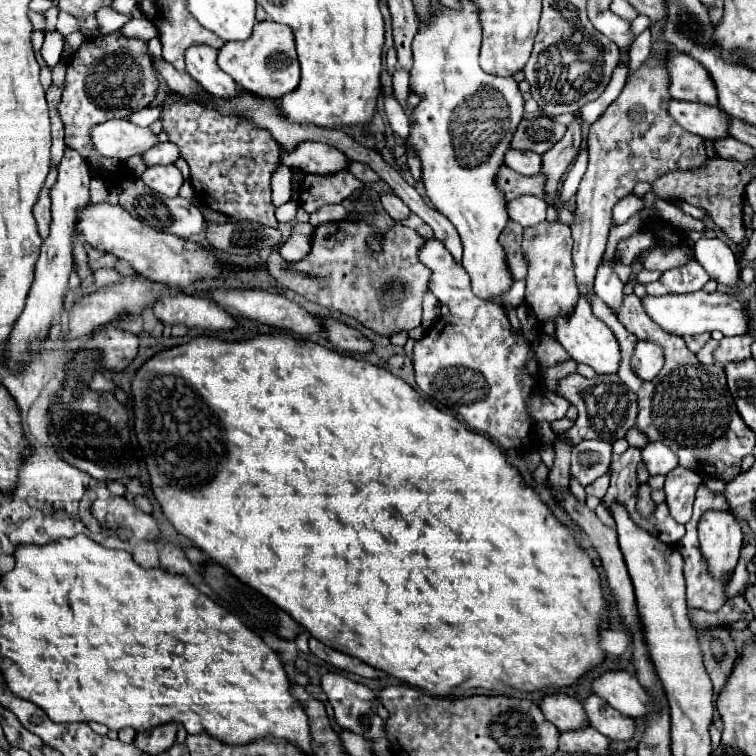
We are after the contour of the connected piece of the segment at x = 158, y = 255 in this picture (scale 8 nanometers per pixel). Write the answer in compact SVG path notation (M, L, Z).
M90 204L82 210L78 216L78 230L84 236L84 240L104 252L112 252L116 258L126 260L140 276L146 276L154 282L174 286L174 288L190 288L190 284L202 282L202 280L212 280L218 276L226 274L240 274L246 268L220 262L214 254L214 250L204 248L196 242L182 240L174 234L166 232L156 232L132 218L124 208L120 206L110 206L110 204Z

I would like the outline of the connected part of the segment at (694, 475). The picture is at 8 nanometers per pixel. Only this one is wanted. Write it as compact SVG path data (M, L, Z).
M676 466L670 474L666 474L666 504L676 522L686 524L692 516L692 502L698 486L702 484L702 474Z

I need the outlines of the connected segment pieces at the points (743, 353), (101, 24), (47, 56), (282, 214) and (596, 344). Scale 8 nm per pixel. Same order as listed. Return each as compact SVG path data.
M742 334L742 336L726 336L720 340L718 348L714 350L714 360L718 366L724 366L732 360L746 360L750 358L750 344L752 344L752 336L750 334Z
M100 8L96 12L96 22L98 22L98 32L100 34L112 34L116 32L124 22L128 22L126 16L114 12L112 8Z
M58 34L58 36L46 36L40 52L42 52L42 58L46 60L46 64L52 68L54 64L60 62L62 50L64 50L64 38Z
M292 198L290 202L286 202L286 204L282 204L282 206L276 208L276 216L278 216L280 222L292 222L296 210L298 210L298 202Z
M578 298L572 314L566 318L554 318L554 326L556 326L556 340L564 346L564 350L580 364L588 364L592 366L598 374L616 374L618 372L618 364L620 364L620 348L618 342L612 334L612 330L592 314L590 304L586 298Z

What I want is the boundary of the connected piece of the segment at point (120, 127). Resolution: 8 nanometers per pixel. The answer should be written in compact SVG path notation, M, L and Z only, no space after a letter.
M110 120L90 128L90 140L94 150L106 158L126 160L134 154L142 154L152 148L158 138L150 128L140 128L128 120Z

